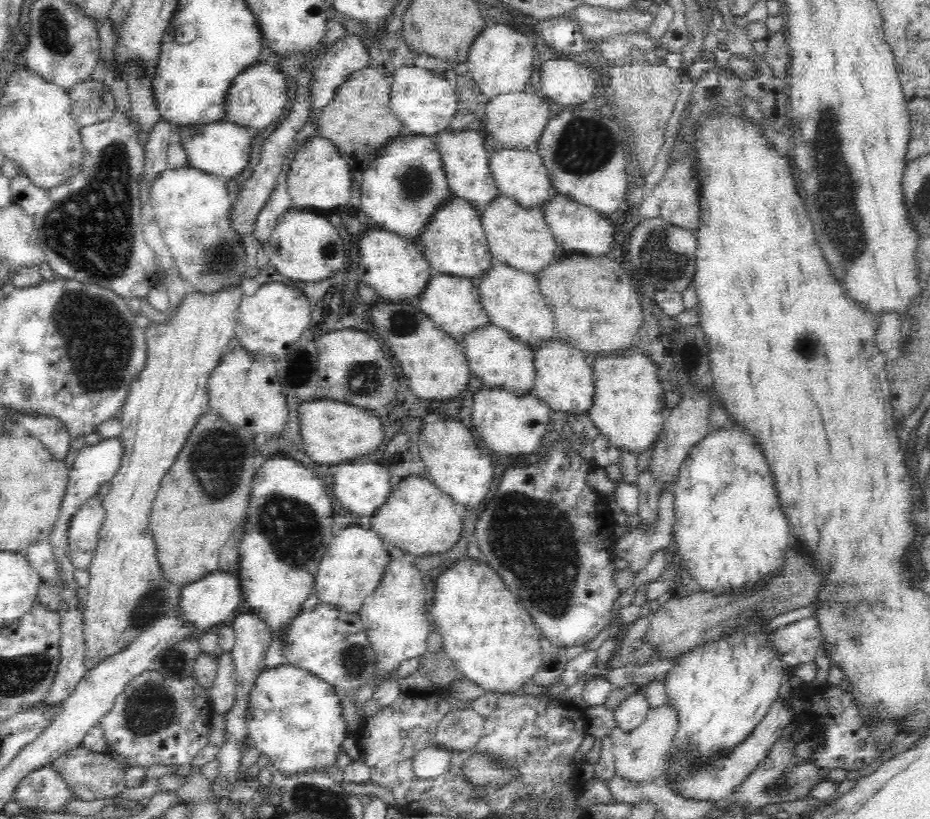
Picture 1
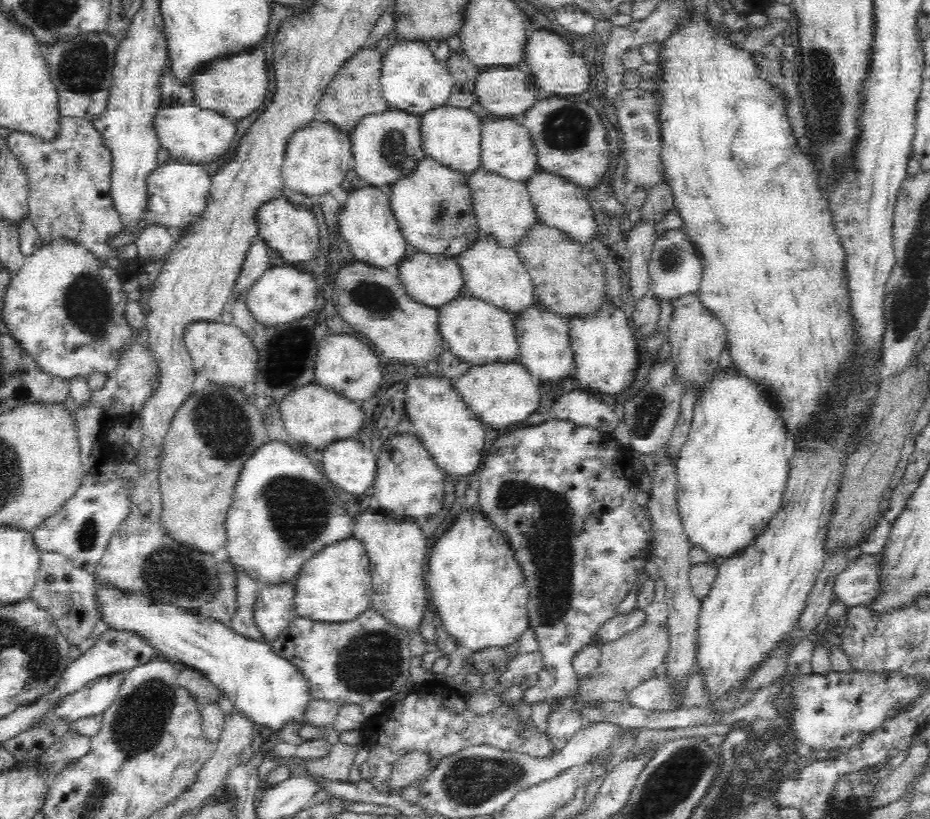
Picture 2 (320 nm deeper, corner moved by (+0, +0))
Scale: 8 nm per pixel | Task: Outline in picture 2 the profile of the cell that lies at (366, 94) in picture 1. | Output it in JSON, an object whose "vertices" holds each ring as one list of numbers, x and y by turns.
{"vertices":[[360,48,324,90,317,106,319,119,333,124,342,134,350,135,362,118,386,112,388,103,381,95,382,58,378,49]]}

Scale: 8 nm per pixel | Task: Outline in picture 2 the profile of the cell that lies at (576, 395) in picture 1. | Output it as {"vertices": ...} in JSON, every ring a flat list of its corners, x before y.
{"vertices":[[543,305,528,308,514,318,517,344,519,345,519,363,539,383,558,382,573,378,576,363,570,346,570,319,548,311]]}

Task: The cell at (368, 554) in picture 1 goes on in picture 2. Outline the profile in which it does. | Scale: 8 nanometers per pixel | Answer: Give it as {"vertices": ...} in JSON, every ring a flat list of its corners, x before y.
{"vertices":[[349,536,327,545,302,566,293,583,296,614,315,622,349,622,370,608,372,586,365,547,360,539]]}

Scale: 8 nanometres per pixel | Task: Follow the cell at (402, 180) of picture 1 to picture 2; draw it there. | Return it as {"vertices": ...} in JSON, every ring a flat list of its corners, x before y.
{"vertices":[[401,110,370,114,358,122,349,135,353,167,356,174,373,188,389,189,392,184,408,178,427,156,422,147,421,117]]}

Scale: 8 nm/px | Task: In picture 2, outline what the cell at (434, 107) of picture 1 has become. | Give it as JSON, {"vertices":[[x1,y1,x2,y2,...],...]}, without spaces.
{"vertices":[[401,41,386,51,381,69,382,96,390,110,401,110,418,117,446,106,450,94,457,87,446,66,438,63,428,44]]}

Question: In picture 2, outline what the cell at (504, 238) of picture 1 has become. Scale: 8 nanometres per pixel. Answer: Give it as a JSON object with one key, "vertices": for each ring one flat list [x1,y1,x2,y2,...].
{"vertices":[[483,166,467,178,480,233,489,234,500,246,516,249,530,228,539,222,526,183,507,180,484,170]]}

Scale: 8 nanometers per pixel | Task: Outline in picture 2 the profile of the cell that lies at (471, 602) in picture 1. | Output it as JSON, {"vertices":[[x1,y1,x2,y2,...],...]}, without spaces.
{"vertices":[[478,510,462,512,434,545,429,556,429,573,425,575,430,603,436,608,444,629,450,637,454,637,455,644,468,648,469,653,488,648,516,650,530,621,527,613,528,593,522,571,516,565,514,556,510,558,510,549,506,550,506,542,502,542,502,537,498,538,498,534,494,534,496,529,488,524,490,523]]}

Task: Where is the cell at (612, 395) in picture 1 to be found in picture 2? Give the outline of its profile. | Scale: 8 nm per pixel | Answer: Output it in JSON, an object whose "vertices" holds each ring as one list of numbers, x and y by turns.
{"vertices":[[608,303,602,306,602,312,592,318,572,318,569,335,576,363,573,379,578,386,600,399,604,396,620,396,632,388,632,380,640,364,640,350,624,311]]}

